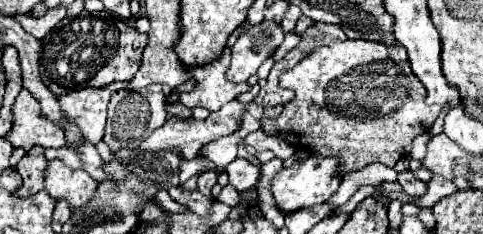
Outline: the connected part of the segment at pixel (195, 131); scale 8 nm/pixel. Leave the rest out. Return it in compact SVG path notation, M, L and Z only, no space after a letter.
M230 101L220 111L210 113L204 121L168 117L168 121L164 123L164 127L156 129L148 139L144 139L136 151L132 151L132 149L116 151L114 157L118 157L118 159L130 159L132 155L138 155L140 151L156 151L156 149L172 149L172 147L178 147L184 159L194 159L198 155L200 147L204 147L206 143L212 143L212 141L216 141L216 139L220 139L224 135L232 135L234 131L238 131L242 127L242 115L244 115L244 109L236 109L236 103Z

